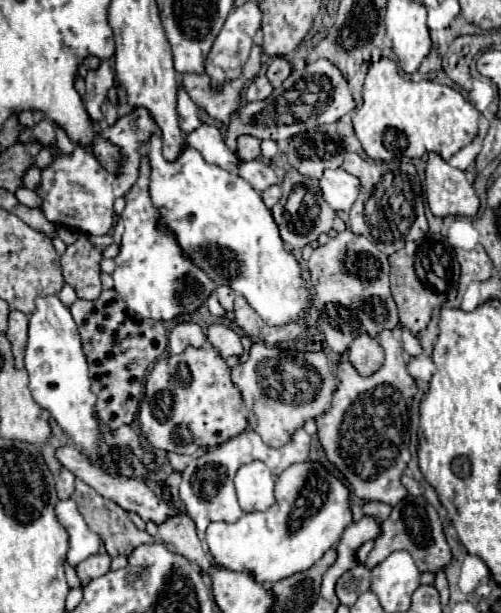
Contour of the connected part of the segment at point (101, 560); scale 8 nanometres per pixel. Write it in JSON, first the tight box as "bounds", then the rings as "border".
{"bounds":[77,553,111,585],"border":[[[97,553],[97,555],[91,555],[83,563],[77,565],[77,575],[79,575],[81,583],[87,585],[95,577],[101,577],[103,573],[107,573],[109,565],[111,565],[111,557],[107,553],[103,553],[103,555]]]}

